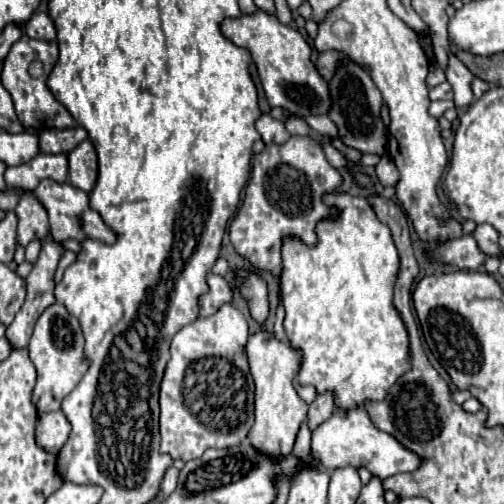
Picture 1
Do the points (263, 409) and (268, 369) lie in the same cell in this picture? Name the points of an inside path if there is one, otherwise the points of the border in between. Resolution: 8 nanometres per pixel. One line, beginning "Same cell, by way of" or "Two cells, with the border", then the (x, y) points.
Same cell, by way of (267, 388)

